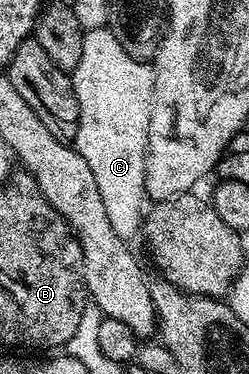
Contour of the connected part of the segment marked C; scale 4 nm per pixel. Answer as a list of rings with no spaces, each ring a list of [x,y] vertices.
[[[100,28],[98,30],[85,31],[82,41],[81,60],[75,66],[72,76],[72,84],[75,89],[75,97],[78,99],[79,105],[79,125],[76,130],[76,136],[72,140],[72,145],[80,156],[84,157],[90,171],[94,174],[94,181],[98,186],[98,193],[101,194],[102,205],[106,208],[106,217],[109,218],[110,225],[114,228],[114,233],[118,237],[122,237],[126,241],[132,240],[131,238],[139,234],[143,226],[144,209],[141,209],[143,203],[146,203],[145,185],[145,157],[148,154],[148,137],[149,137],[149,117],[152,112],[152,99],[153,99],[153,66],[146,61],[138,60],[130,57],[122,45],[119,44],[118,39],[114,37],[111,30],[108,28]]]

